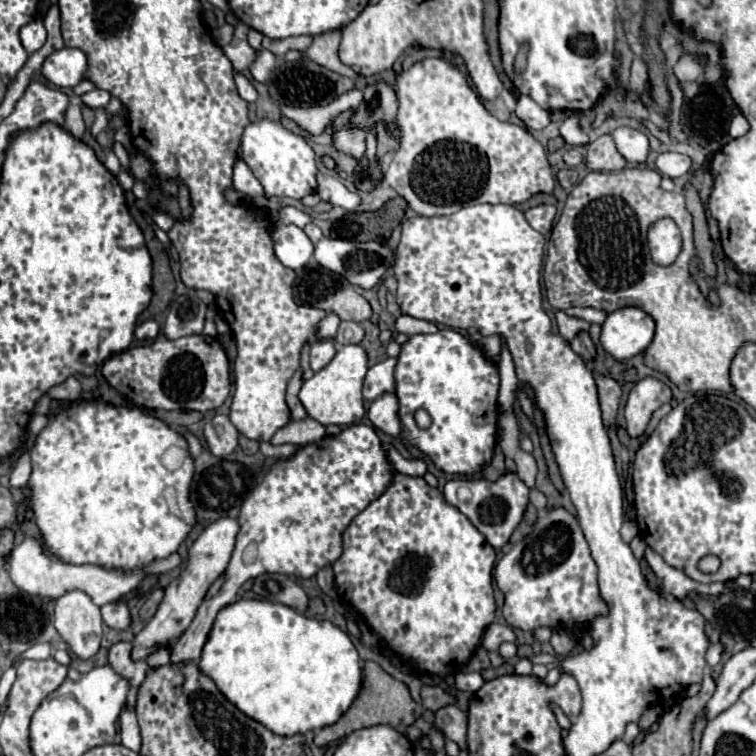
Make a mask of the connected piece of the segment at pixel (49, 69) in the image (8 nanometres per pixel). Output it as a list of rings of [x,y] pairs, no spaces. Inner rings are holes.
[[[58,49],[44,59],[40,71],[56,87],[74,87],[84,79],[86,55],[80,49]]]

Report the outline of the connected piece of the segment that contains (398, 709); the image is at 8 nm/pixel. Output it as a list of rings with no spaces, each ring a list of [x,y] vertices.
[[[366,661],[362,667],[362,689],[358,693],[358,697],[354,699],[356,705],[350,705],[350,709],[340,717],[340,721],[336,721],[334,725],[328,725],[324,729],[320,729],[314,737],[314,743],[318,747],[328,745],[330,741],[338,741],[346,735],[350,735],[356,729],[364,729],[364,727],[372,727],[372,725],[390,725],[390,727],[398,727],[398,725],[412,725],[422,713],[418,711],[418,703],[412,699],[408,687],[400,681],[396,681],[392,675],[388,675],[378,663],[374,661]]]

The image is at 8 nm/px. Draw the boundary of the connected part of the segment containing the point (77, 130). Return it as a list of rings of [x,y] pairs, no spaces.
[[[72,104],[68,106],[66,119],[64,119],[64,129],[70,131],[78,139],[82,137],[82,133],[84,133],[84,120],[80,106]]]

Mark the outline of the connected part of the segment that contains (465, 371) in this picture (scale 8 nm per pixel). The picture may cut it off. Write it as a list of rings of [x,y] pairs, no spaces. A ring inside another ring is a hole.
[[[442,329],[434,335],[412,335],[398,355],[396,365],[396,397],[400,401],[400,421],[404,437],[426,457],[430,457],[438,469],[446,473],[478,473],[484,463],[492,459],[496,443],[496,421],[498,421],[498,367],[476,347],[472,339],[462,337],[454,329]],[[426,409],[432,417],[428,429],[420,429],[414,421],[414,413]]]

